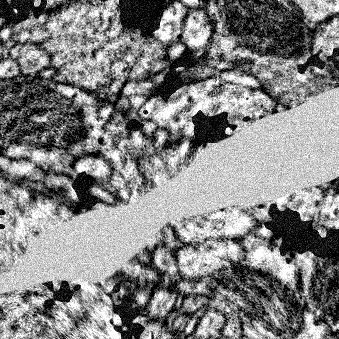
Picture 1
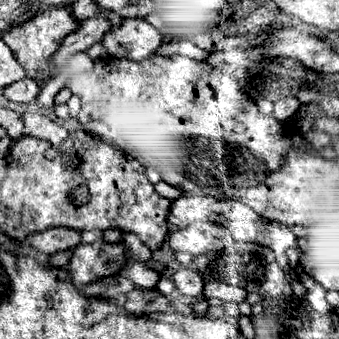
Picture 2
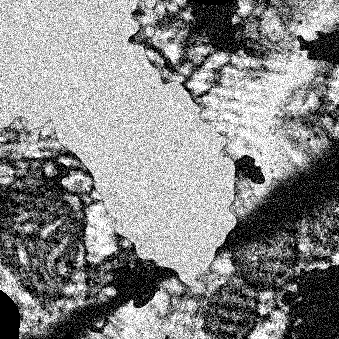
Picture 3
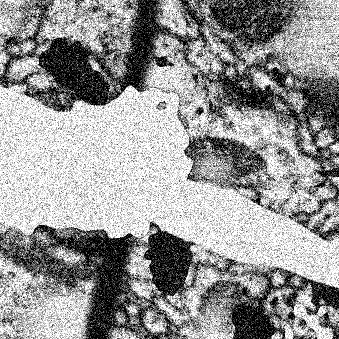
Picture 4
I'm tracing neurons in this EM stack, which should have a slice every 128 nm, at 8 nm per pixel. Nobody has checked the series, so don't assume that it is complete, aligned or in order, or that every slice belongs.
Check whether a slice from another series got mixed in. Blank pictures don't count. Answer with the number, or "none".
3

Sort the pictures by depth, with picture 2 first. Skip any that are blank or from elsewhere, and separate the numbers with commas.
2, 4, 1

